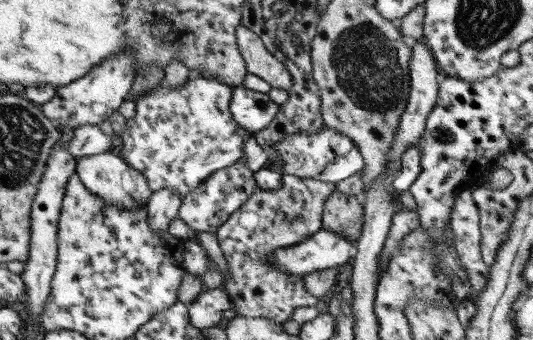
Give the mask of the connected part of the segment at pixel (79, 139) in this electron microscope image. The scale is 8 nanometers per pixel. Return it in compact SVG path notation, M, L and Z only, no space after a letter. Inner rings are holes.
M80 125L73 132L74 136L66 145L66 150L75 160L84 155L105 152L111 145L110 137L105 136L97 125Z

